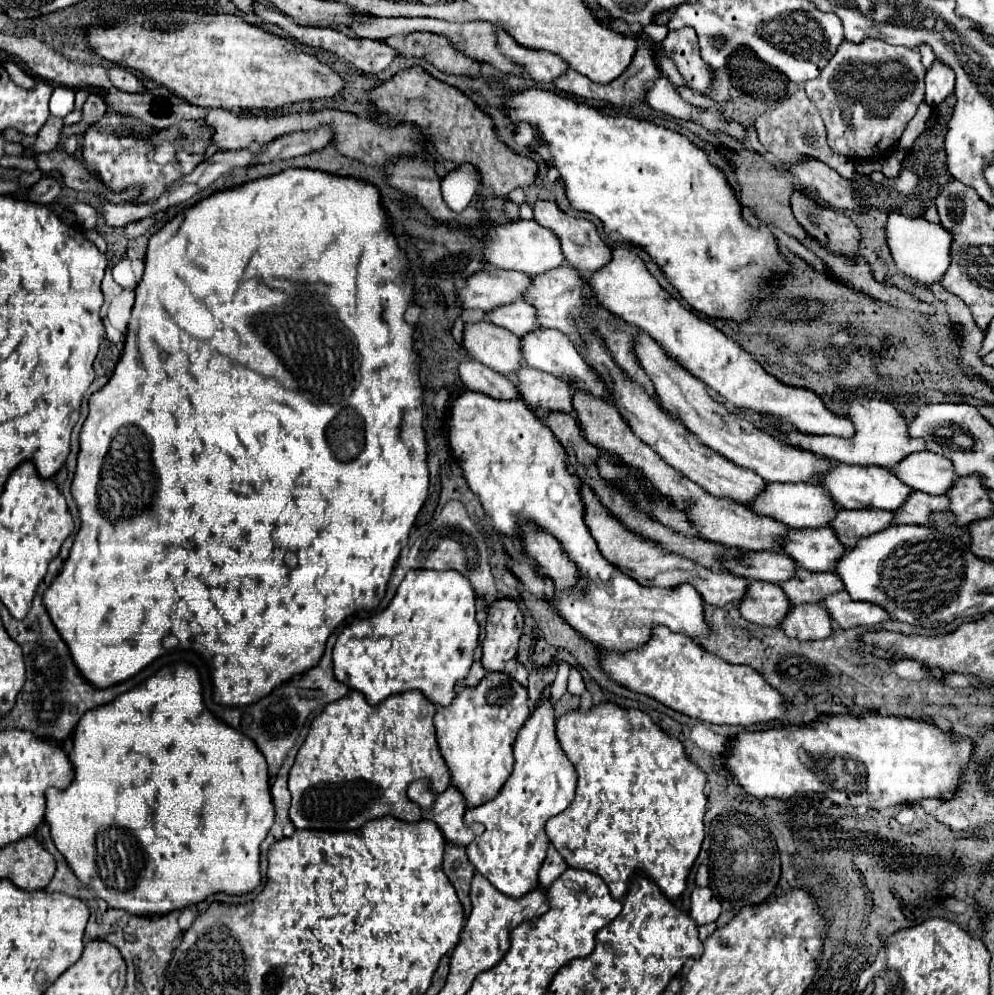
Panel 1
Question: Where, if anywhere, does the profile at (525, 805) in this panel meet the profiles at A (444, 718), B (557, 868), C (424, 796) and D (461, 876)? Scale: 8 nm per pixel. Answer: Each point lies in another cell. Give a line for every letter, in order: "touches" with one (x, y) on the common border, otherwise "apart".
A: touches (512, 767)
B: touches (541, 864)
C: touches (471, 825)
D: touches (469, 860)

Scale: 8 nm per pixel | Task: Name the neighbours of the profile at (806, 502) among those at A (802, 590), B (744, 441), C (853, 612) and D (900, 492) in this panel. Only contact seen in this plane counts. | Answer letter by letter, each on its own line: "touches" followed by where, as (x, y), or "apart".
A: apart
B: touches (791, 482)
C: apart
D: touches (827, 494)

